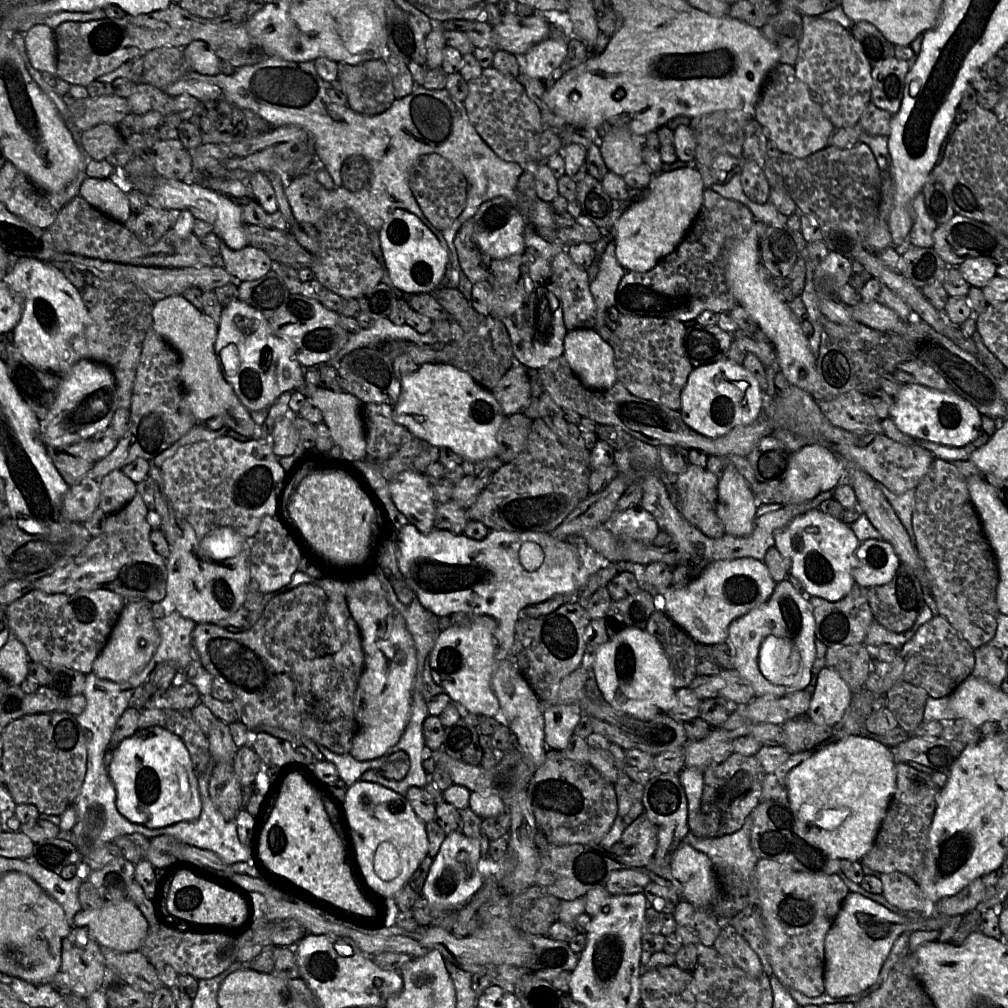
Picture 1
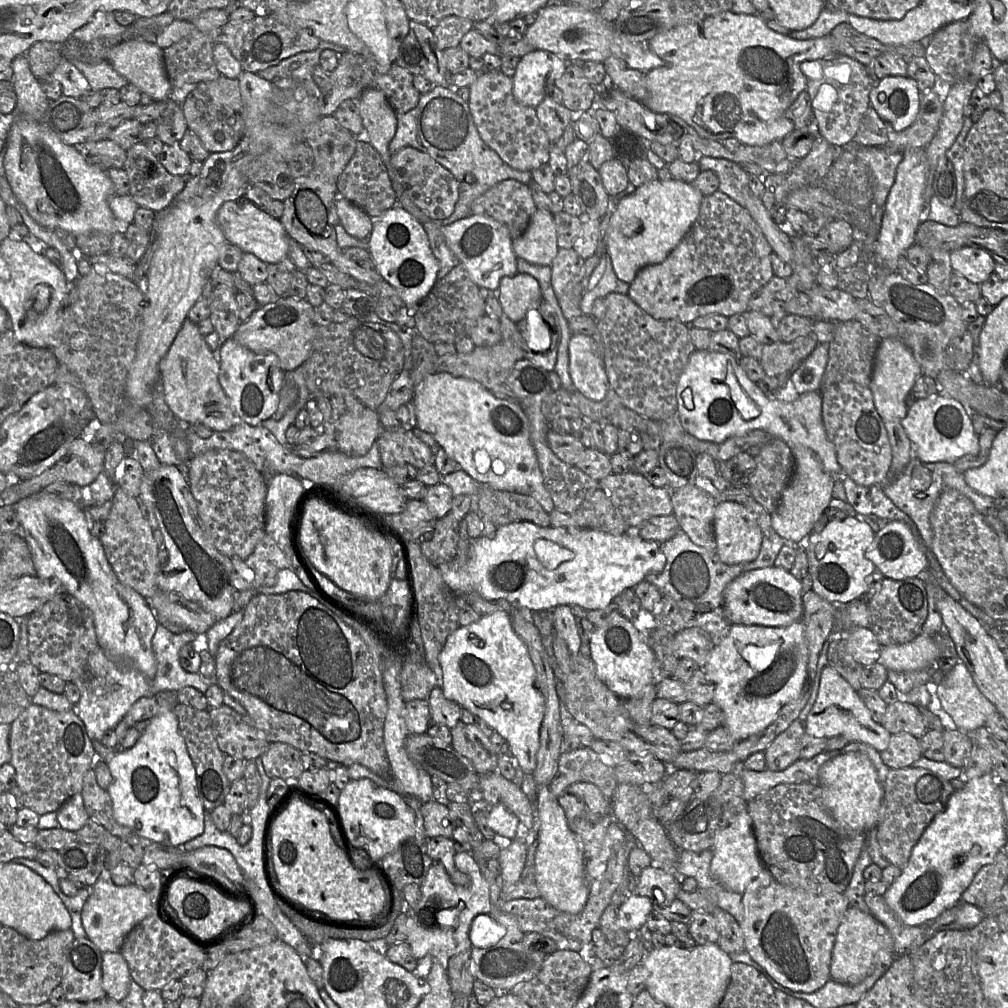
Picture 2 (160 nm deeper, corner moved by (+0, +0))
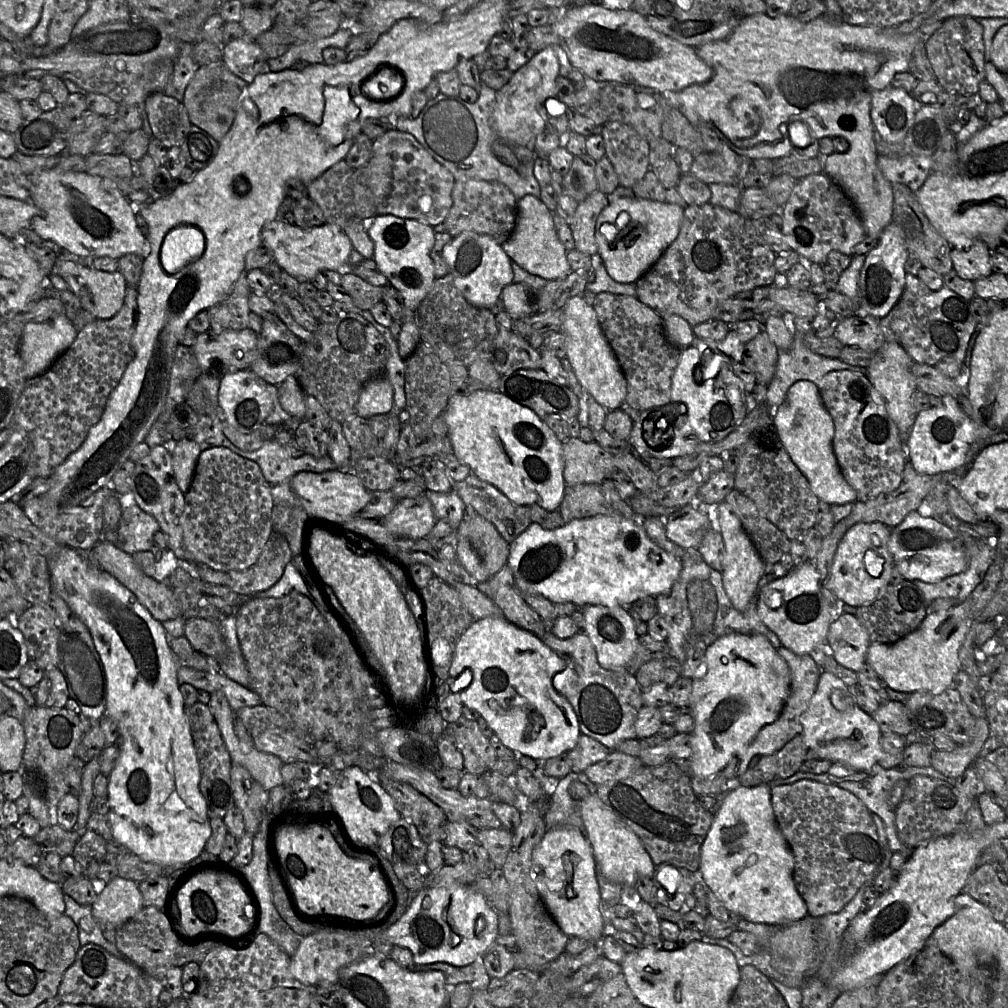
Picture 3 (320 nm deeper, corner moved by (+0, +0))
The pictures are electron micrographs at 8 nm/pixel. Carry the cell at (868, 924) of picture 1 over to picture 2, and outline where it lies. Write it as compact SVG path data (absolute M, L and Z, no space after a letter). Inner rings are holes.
M849 906L836 934L830 964L831 979L848 985L863 980L875 965L875 957L884 943L887 931L870 912Z

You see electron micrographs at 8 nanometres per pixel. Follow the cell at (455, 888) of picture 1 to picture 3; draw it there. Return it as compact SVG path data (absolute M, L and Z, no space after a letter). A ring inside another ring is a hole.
M470 885L422 888L403 916L385 930L393 943L408 948L415 965L448 963L466 966L494 942L499 930L499 914L485 896Z

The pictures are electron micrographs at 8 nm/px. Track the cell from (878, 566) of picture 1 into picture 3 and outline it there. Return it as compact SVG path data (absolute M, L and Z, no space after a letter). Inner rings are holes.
M917 510L908 513L902 522L892 528L888 549L894 567L904 579L935 583L946 577L959 574L968 566L968 556L961 535L941 521L920 514Z

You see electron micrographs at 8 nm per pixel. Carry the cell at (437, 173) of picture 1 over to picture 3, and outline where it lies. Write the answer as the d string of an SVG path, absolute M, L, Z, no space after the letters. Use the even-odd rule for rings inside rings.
M389 129L373 141L368 183L377 214L416 219L431 227L444 222L452 206L453 175L438 163L413 135Z

